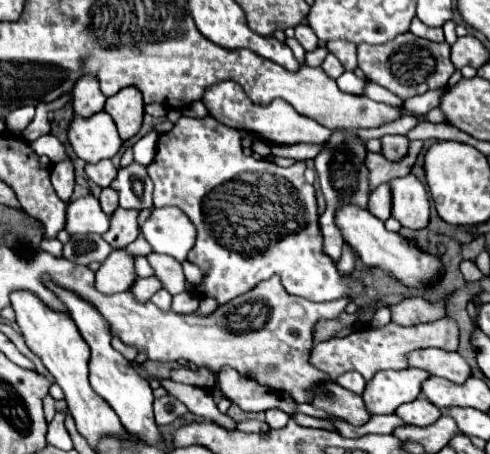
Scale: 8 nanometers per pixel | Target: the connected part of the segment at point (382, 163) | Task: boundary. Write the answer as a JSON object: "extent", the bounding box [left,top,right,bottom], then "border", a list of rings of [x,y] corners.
{"extent":[365,140,423,190],"border":[[[411,140],[409,142],[409,152],[401,160],[397,160],[397,162],[387,160],[379,152],[369,152],[365,162],[367,162],[367,168],[371,170],[371,190],[373,190],[373,186],[379,186],[379,184],[387,182],[387,178],[403,176],[403,174],[411,172],[411,166],[415,164],[415,158],[417,158],[421,148],[423,148],[421,140]]]}

